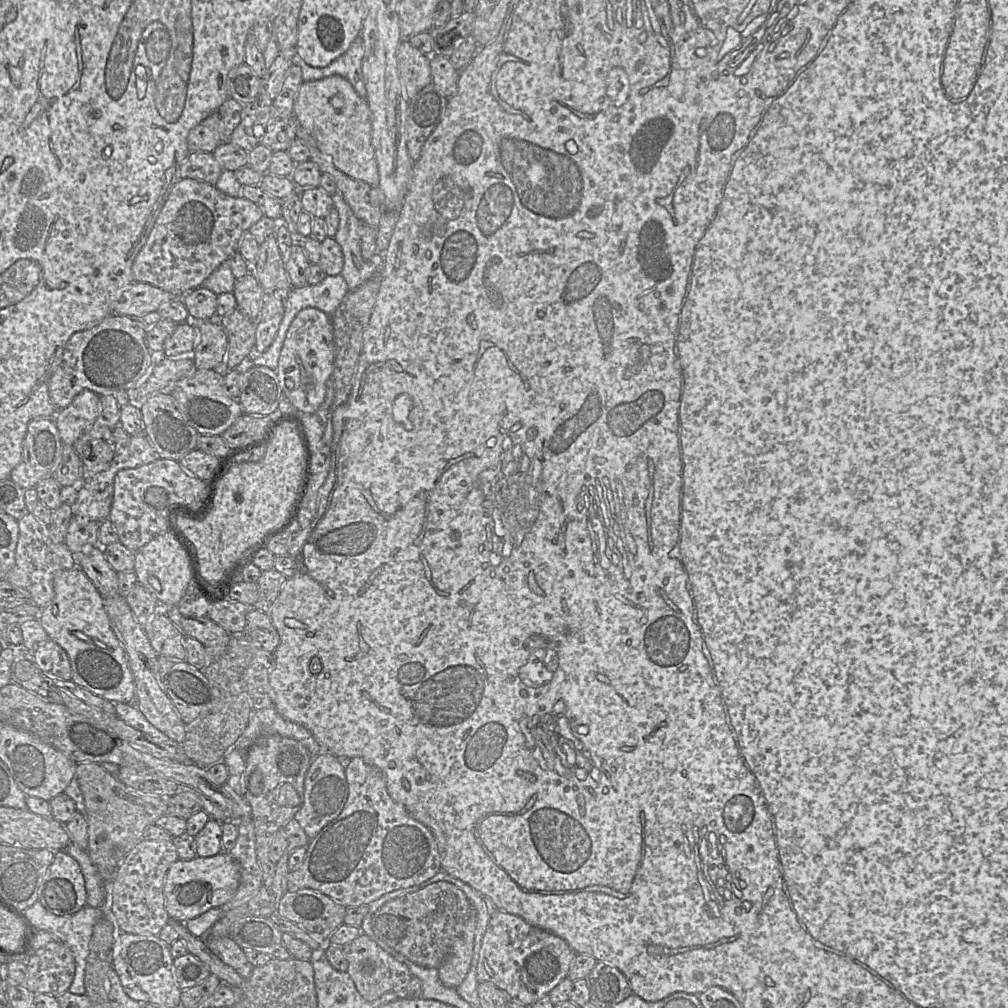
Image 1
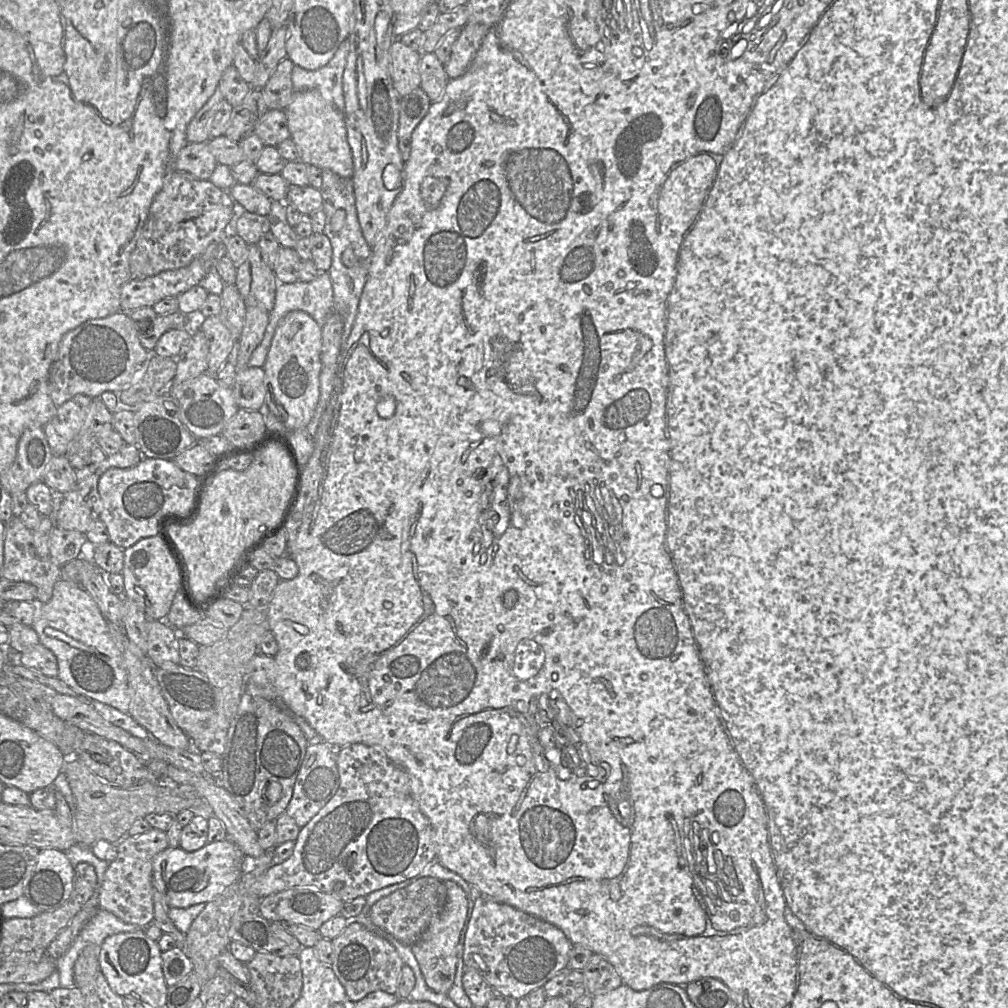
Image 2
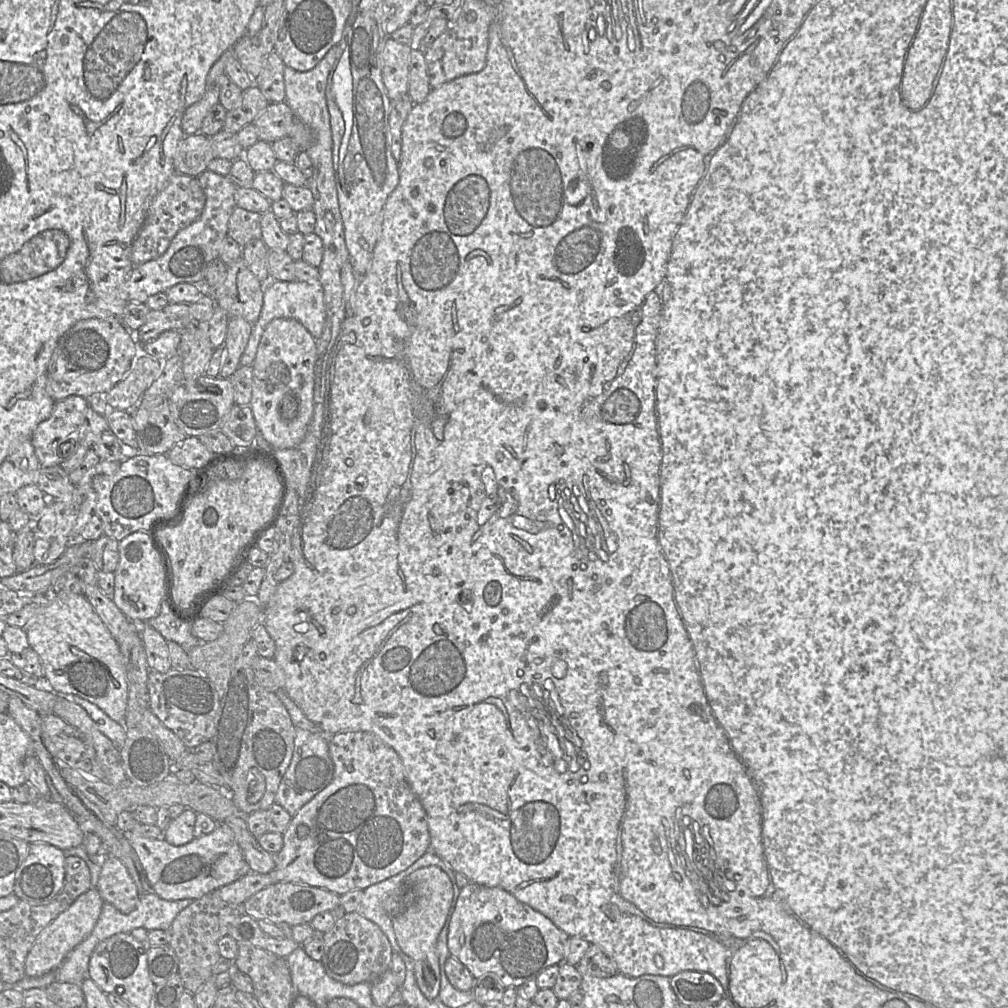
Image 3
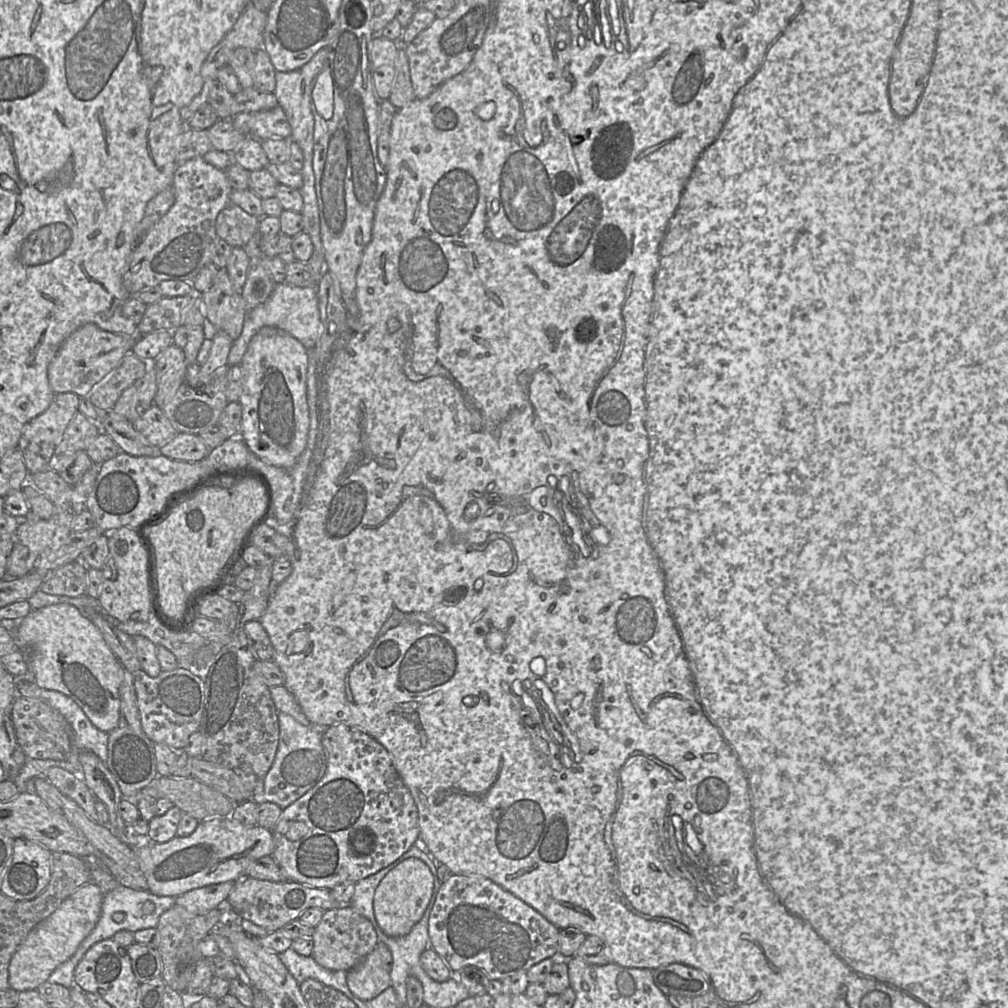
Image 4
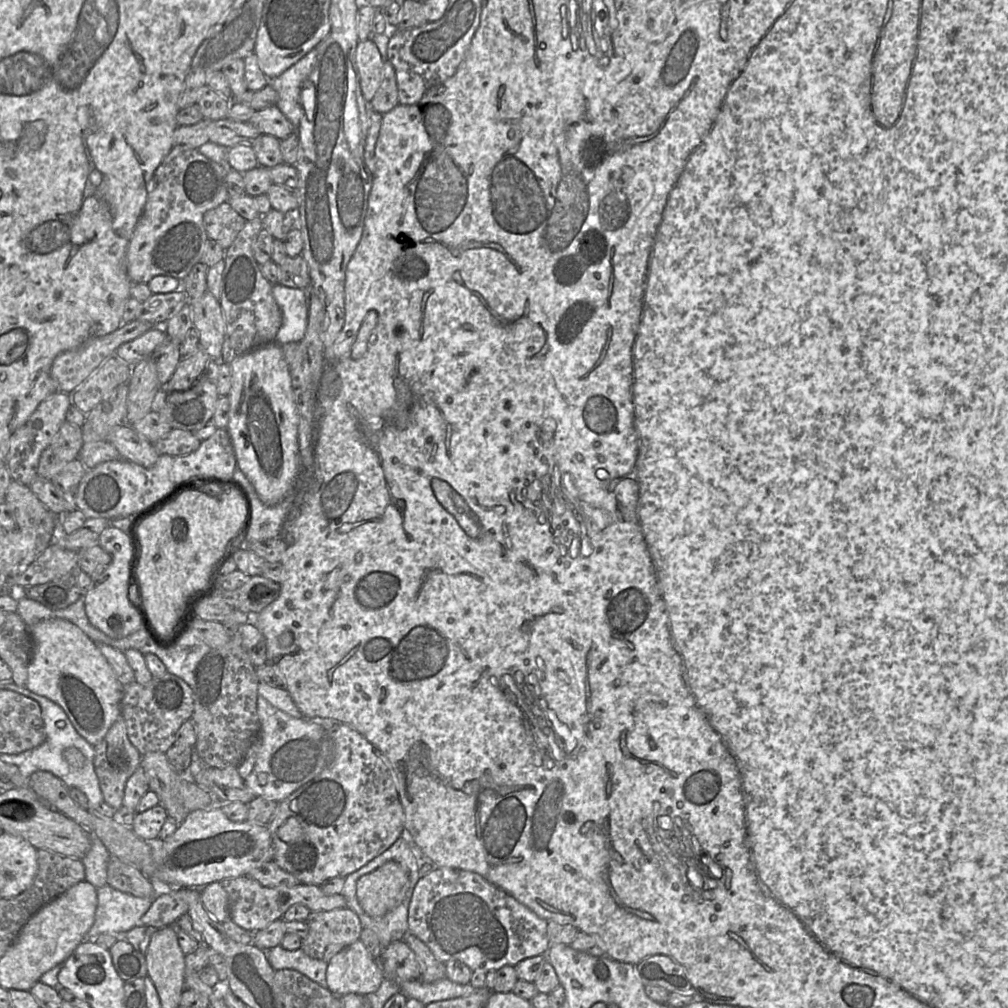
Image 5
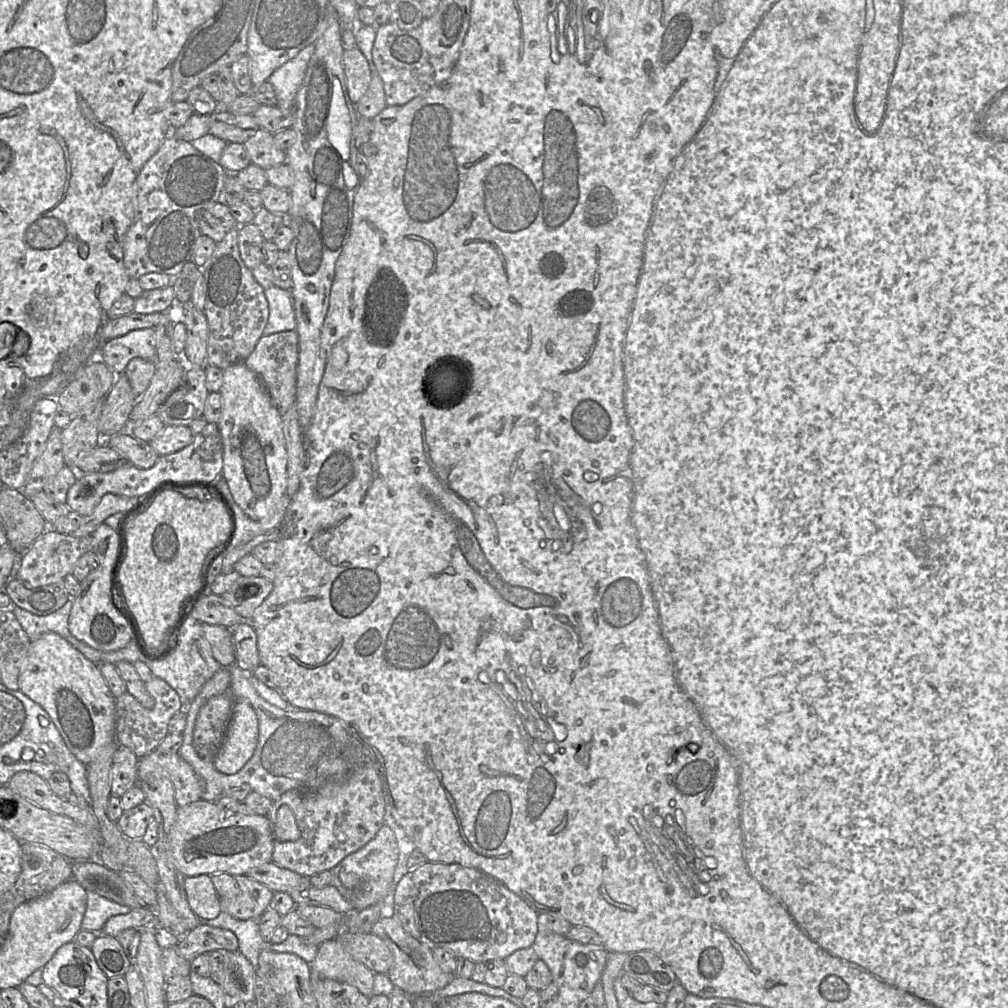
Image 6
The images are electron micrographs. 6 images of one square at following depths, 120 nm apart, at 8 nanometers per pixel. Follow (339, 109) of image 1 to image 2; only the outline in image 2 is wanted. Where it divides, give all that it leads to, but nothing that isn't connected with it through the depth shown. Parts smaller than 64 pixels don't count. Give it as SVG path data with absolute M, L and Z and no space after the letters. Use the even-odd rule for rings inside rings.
M318 90L295 91L284 111L288 120L290 138L297 147L300 160L307 165L331 170L344 179L351 179L354 166L351 148L347 141L343 111L326 100Z

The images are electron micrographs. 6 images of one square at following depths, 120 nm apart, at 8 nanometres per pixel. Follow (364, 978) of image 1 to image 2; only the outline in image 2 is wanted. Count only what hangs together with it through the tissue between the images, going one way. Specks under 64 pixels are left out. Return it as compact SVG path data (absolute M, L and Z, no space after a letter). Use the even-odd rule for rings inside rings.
M350 920L345 929L331 942L333 945L331 967L350 1000L360 1001L375 991L397 994L401 970L405 963L386 939L372 933L356 920Z

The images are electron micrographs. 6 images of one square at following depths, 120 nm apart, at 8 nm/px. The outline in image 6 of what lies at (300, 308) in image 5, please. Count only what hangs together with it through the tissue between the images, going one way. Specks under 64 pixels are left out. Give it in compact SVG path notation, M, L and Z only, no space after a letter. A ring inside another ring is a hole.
M272 286L264 290L269 306L269 317L263 335L296 330L291 291Z

